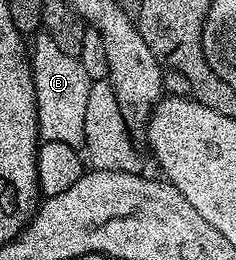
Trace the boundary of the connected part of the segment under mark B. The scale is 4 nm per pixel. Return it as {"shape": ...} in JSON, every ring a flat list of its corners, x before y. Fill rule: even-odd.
{"shape":[[38,34,32,41,34,48,32,44,30,71,34,73,39,137,81,149,85,142,84,114,87,113,88,85,91,80,79,57,64,54,51,36]]}

